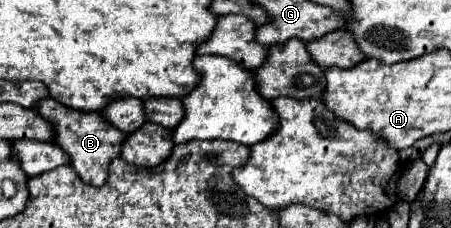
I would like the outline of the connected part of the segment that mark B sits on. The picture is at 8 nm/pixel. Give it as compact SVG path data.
M44 98L38 102L38 114L54 128L54 144L60 146L72 160L72 168L78 172L78 176L92 186L102 186L108 176L108 164L116 156L120 156L120 144L124 142L126 134L118 132L110 122L104 120L100 112L80 112L66 108L64 116L64 106L52 98Z

